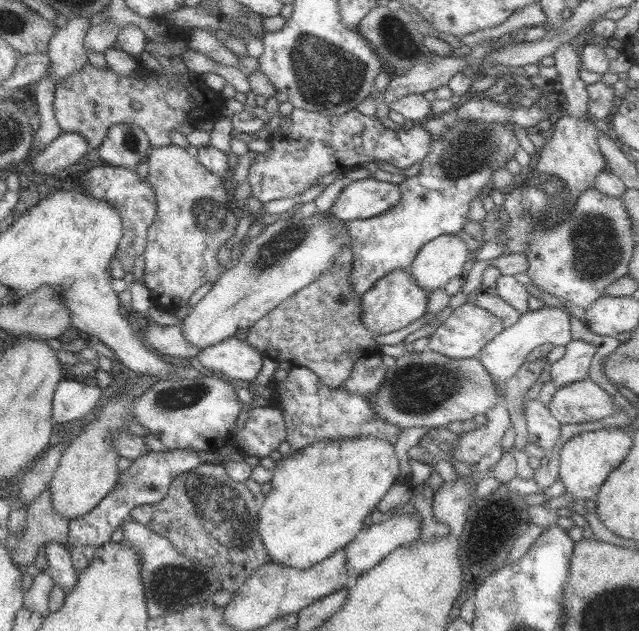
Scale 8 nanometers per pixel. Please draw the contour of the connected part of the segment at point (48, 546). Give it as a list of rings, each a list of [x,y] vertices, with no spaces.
[[[45,543],[43,551],[45,551],[45,563],[47,563],[47,573],[51,576],[51,581],[57,584],[64,594],[69,593],[77,582],[69,553],[59,543]]]

